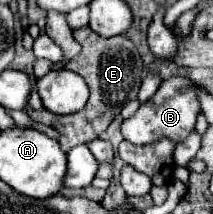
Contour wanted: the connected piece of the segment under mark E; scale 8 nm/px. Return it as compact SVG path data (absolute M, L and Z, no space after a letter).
M88 25L81 30L75 30L75 38L83 46L83 50L79 56L75 56L71 62L67 62L65 68L83 76L83 80L89 84L91 96L87 100L87 106L71 116L57 116L47 110L35 112L29 104L25 107L25 111L33 120L53 126L61 134L59 144L63 150L67 150L67 146L79 146L79 144L89 144L91 140L97 140L101 136L101 132L107 130L107 126L111 124L111 120L115 118L119 108L123 108L129 100L137 98L139 84L141 84L141 72L143 72L143 62L137 52L137 46L129 38L125 38L125 36L103 38L103 36L95 34Z

